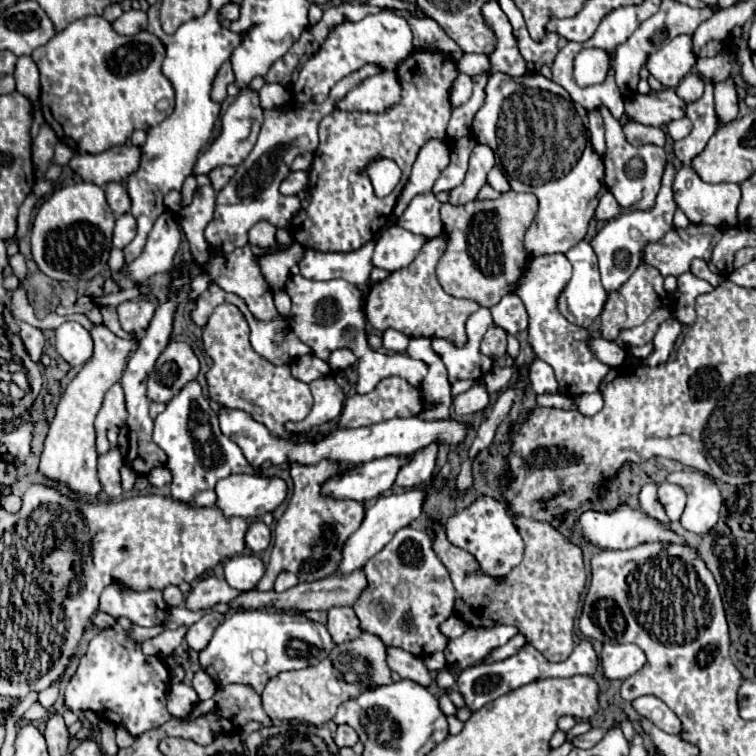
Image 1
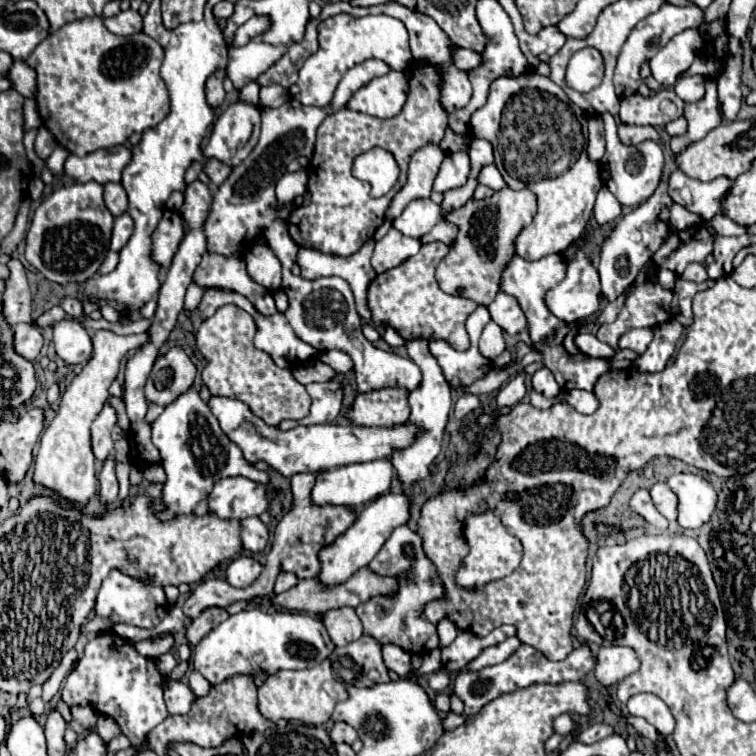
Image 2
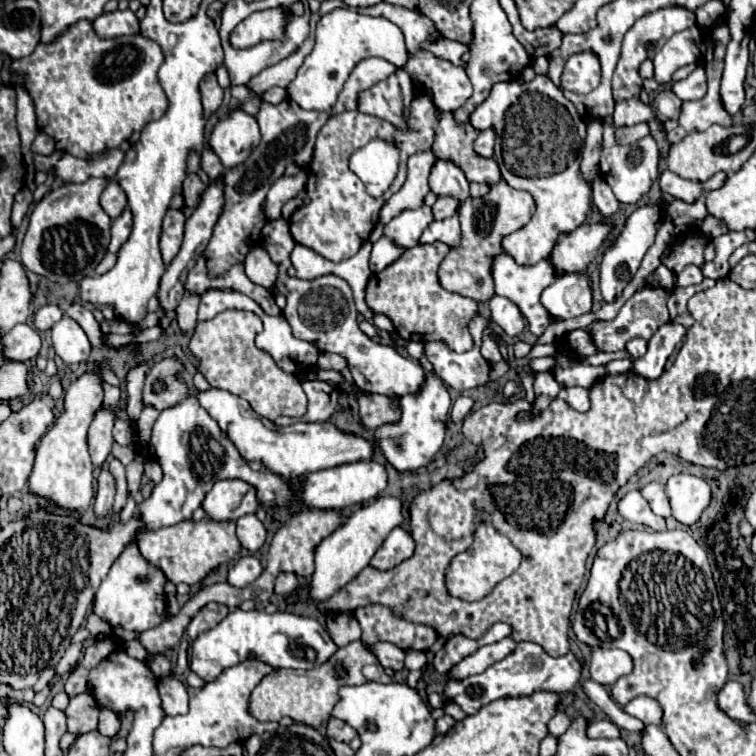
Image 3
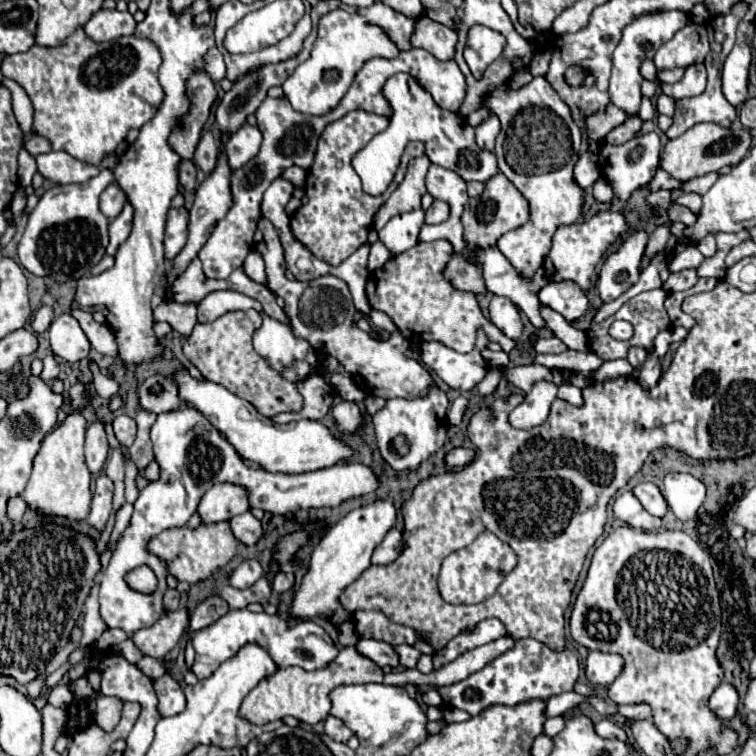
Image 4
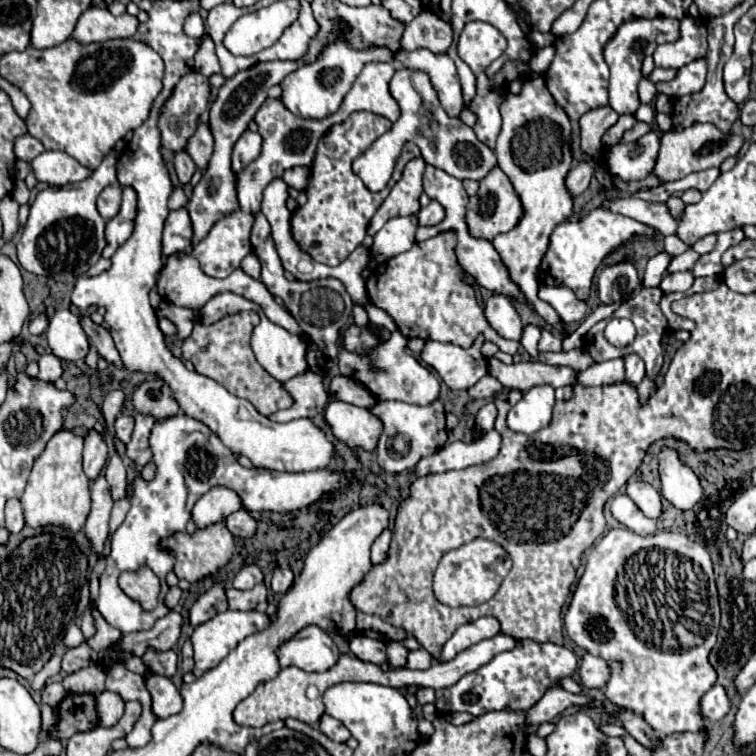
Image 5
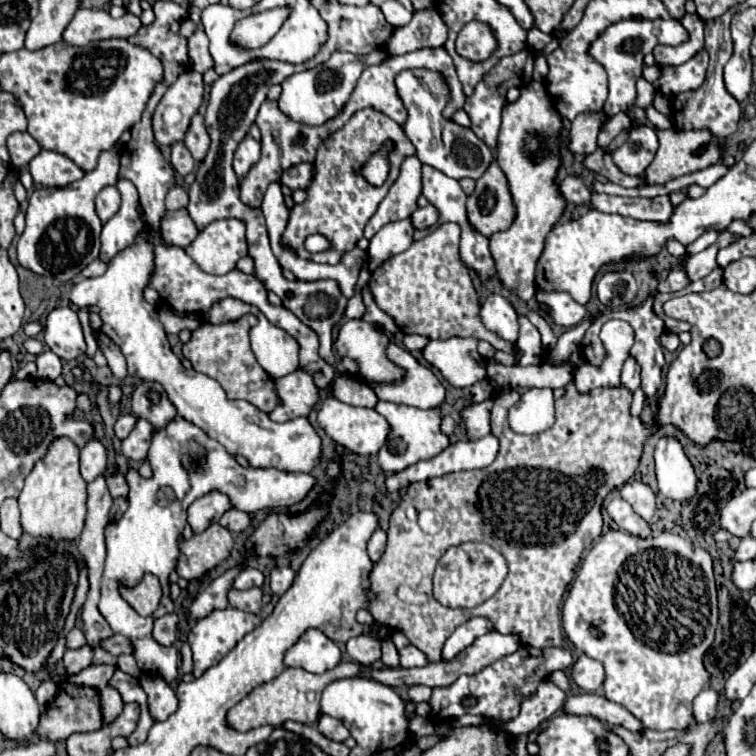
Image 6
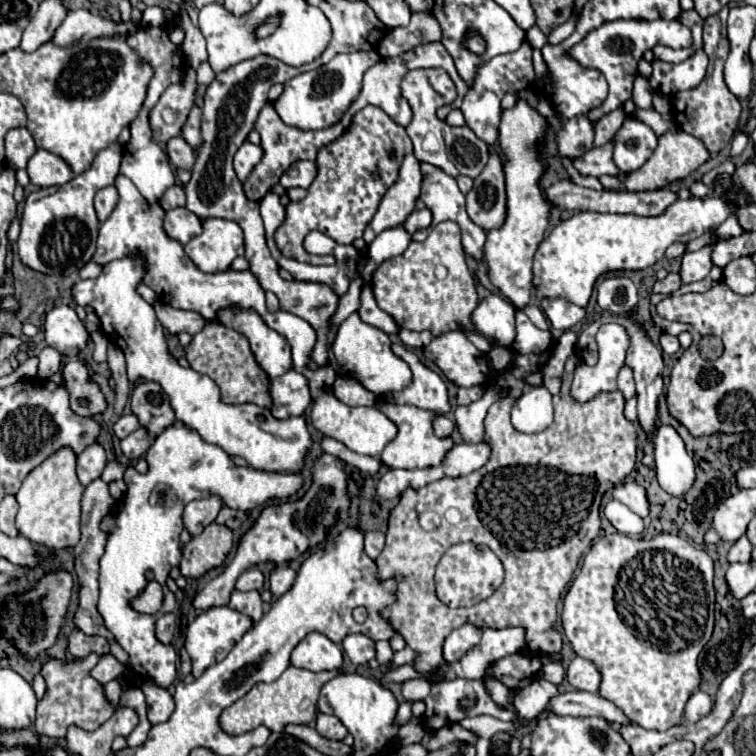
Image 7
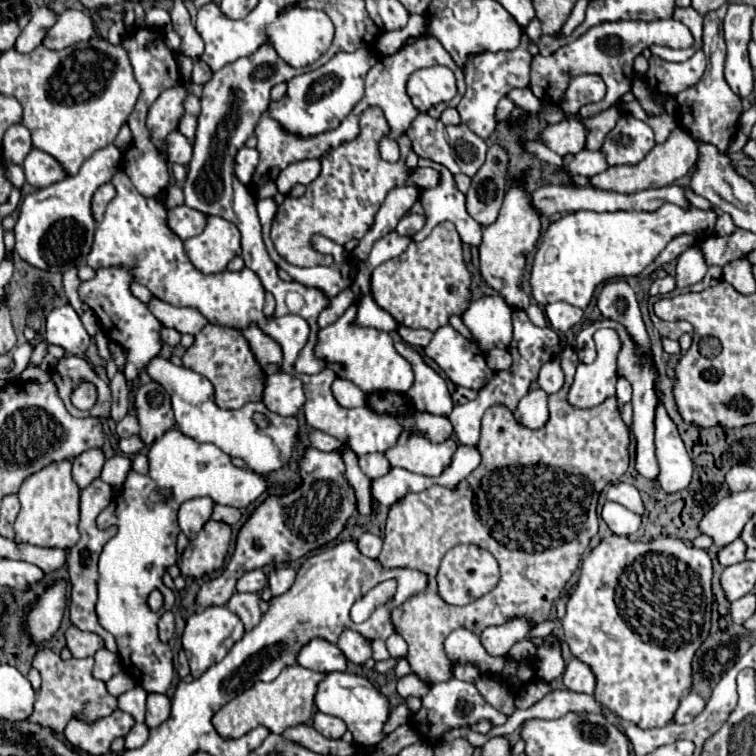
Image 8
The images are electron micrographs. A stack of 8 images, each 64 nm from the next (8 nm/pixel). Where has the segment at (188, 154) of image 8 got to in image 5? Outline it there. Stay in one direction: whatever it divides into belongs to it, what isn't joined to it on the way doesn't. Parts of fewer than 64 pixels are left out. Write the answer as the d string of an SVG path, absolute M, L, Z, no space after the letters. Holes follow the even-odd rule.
M178 152L174 156L174 166L176 166L176 174L178 174L180 184L190 184L190 178L192 178L192 174L196 170L196 164L188 156L188 152Z

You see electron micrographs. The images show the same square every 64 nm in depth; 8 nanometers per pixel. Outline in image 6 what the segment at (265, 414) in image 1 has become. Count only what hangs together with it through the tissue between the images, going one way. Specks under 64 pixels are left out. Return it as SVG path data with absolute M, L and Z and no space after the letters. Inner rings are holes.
M248 314L232 322L224 324L202 324L192 332L192 338L182 346L184 358L188 358L196 372L202 372L214 380L220 382L220 386L226 390L228 398L234 400L248 400L262 412L272 412L276 406L280 406L280 396L276 396L274 380L264 372L264 368L256 362L252 350L248 332L256 324L256 316Z

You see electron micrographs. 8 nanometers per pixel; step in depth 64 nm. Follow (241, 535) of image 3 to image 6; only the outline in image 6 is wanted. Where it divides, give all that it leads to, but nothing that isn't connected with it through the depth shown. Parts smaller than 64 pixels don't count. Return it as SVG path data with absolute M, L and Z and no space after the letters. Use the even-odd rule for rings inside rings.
M232 508L232 510L228 510L222 518L220 518L220 524L224 526L224 528L228 528L230 532L244 532L246 528L250 528L250 516L246 514L246 512L240 512L240 510L236 510L236 508Z

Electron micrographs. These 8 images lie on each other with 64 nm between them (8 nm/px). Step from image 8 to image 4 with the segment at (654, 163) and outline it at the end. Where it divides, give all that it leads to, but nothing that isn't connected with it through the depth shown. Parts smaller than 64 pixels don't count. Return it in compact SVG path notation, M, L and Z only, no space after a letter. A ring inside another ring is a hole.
M696 124L686 130L680 138L668 140L660 166L678 180L692 180L710 172L718 172L724 166L736 166L752 148L752 134L748 128L732 130L720 128L718 124Z

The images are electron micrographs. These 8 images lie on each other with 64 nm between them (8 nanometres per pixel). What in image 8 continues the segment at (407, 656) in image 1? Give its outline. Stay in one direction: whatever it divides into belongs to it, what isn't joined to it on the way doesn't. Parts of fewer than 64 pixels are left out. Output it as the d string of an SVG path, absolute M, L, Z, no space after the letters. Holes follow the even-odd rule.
M344 630L340 640L338 640L338 648L344 652L344 656L354 662L354 664L364 664L366 660L372 658L372 648L370 648L370 640L366 640L364 636L360 636L354 630Z

